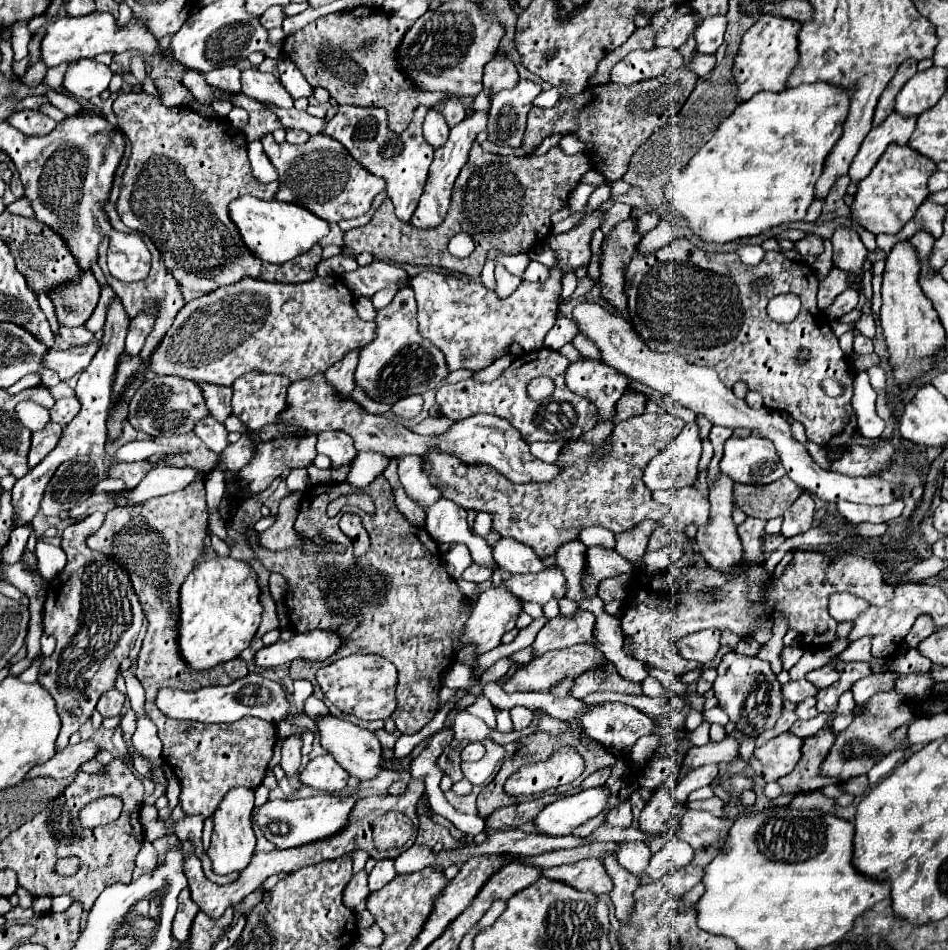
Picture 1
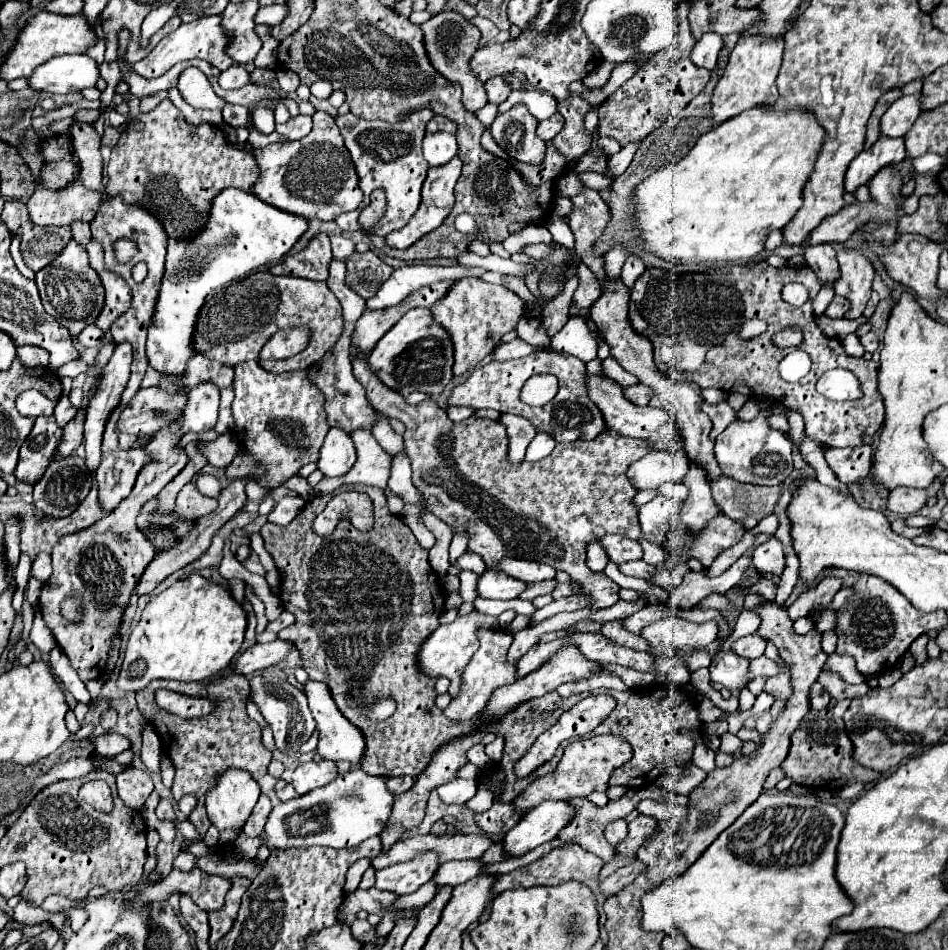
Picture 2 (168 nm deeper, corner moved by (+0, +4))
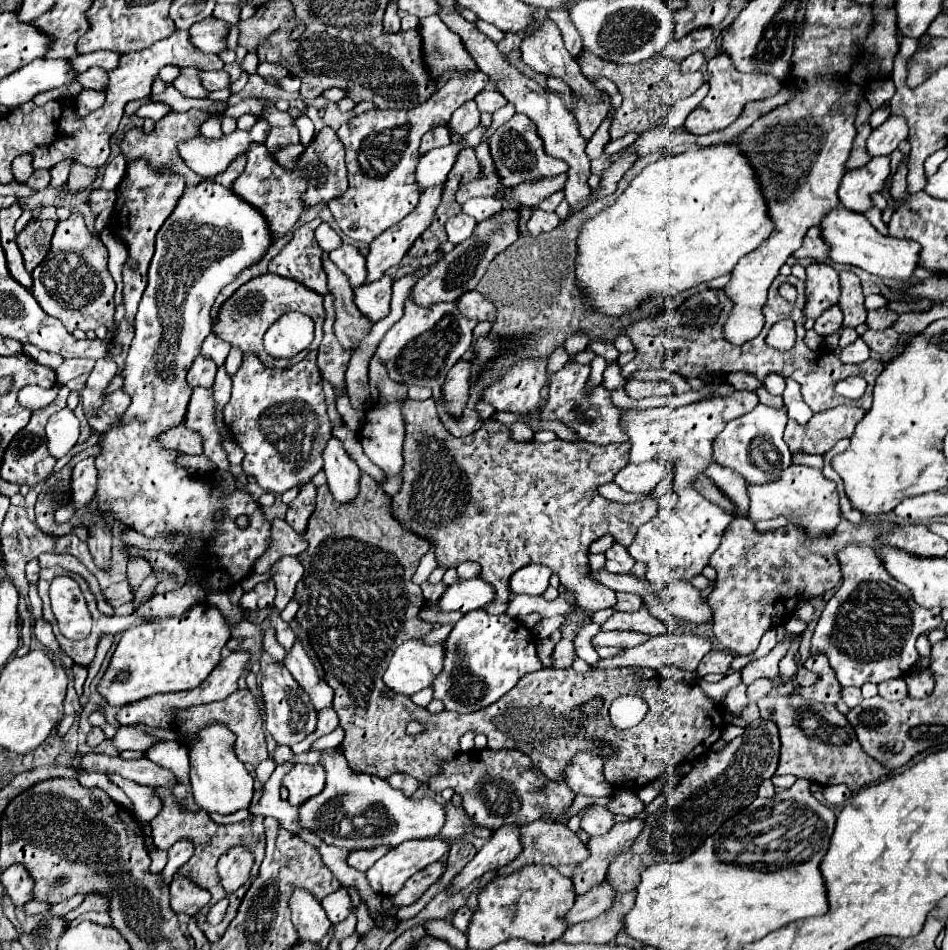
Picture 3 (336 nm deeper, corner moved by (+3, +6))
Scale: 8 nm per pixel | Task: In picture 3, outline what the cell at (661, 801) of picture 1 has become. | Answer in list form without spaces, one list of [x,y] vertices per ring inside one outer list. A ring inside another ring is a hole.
[[[629,819],[625,823],[615,823],[613,829],[603,837],[591,837],[587,845],[591,857],[583,861],[583,865],[577,865],[575,875],[571,877],[577,895],[585,893],[585,889],[591,889],[605,879],[609,865],[615,861],[615,857],[631,849],[635,839],[643,831],[643,825],[643,819]]]

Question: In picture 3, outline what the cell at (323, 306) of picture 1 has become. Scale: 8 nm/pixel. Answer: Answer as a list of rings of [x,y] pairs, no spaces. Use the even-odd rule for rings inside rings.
[[[265,273],[265,275],[259,275],[259,277],[253,277],[251,281],[247,281],[245,285],[241,285],[217,311],[217,317],[213,321],[213,333],[215,337],[227,341],[231,347],[237,347],[241,349],[243,353],[255,353],[261,363],[269,369],[287,369],[287,367],[293,367],[295,363],[299,363],[301,359],[307,357],[309,351],[317,351],[319,345],[321,345],[321,339],[323,339],[323,323],[325,323],[325,309],[323,309],[323,295],[319,293],[313,293],[311,289],[307,289],[303,283],[295,283],[293,279],[283,279],[279,275],[273,275],[273,273]],[[289,311],[299,311],[299,313],[305,313],[309,315],[313,321],[315,321],[315,339],[313,343],[297,353],[295,357],[291,359],[275,359],[271,355],[265,353],[263,349],[263,335],[265,331],[285,313]]]

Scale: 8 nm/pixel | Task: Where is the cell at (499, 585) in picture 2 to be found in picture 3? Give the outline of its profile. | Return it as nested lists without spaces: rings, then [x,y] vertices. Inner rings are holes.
[[[471,577],[465,581],[455,581],[447,587],[439,599],[443,611],[473,611],[495,601],[495,589],[483,577]]]

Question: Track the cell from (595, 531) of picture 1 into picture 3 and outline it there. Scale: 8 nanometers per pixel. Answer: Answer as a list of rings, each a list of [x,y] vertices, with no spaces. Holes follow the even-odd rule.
[[[613,543],[613,547],[605,553],[605,557],[607,557],[605,565],[611,573],[623,573],[623,571],[627,573],[635,565],[635,559],[629,557],[629,551],[621,543]]]

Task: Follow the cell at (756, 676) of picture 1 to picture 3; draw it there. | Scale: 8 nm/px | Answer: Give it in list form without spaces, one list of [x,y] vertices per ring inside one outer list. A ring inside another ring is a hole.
[[[711,651],[699,663],[697,675],[699,677],[705,677],[707,673],[721,673],[721,675],[725,675],[729,671],[731,663],[733,663],[733,655],[729,651]]]

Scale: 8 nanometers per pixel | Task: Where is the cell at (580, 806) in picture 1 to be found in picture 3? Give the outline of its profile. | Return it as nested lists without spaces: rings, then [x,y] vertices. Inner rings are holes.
[[[503,825],[499,827],[491,839],[483,845],[483,849],[467,863],[467,867],[453,879],[449,885],[451,891],[459,891],[467,887],[471,881],[477,881],[483,873],[499,869],[509,865],[519,857],[523,851],[521,847],[521,835],[519,835],[519,825]]]

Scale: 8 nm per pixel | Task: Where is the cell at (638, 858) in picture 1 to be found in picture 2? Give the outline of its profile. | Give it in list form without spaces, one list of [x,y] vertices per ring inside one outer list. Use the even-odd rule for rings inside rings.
[[[618,819],[618,821],[606,825],[604,837],[608,839],[610,845],[616,845],[616,843],[620,843],[620,841],[626,837],[626,833],[628,833],[628,829],[626,829],[626,821],[624,821],[624,819]]]

